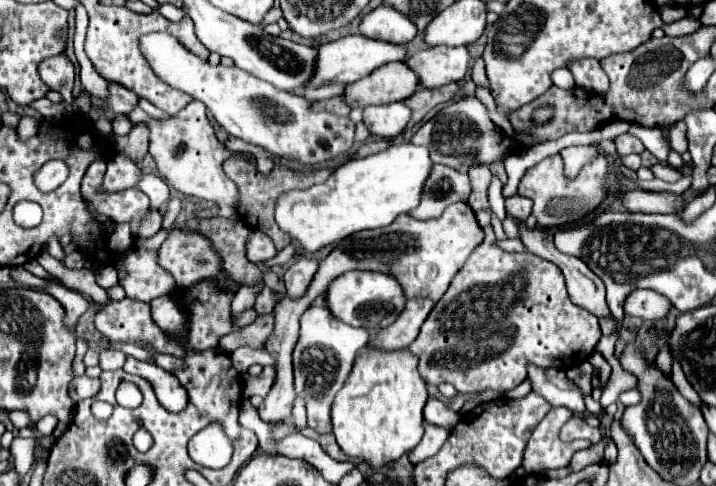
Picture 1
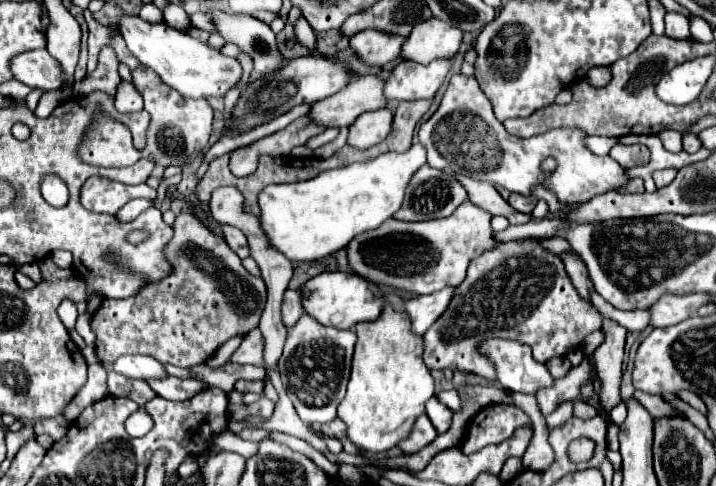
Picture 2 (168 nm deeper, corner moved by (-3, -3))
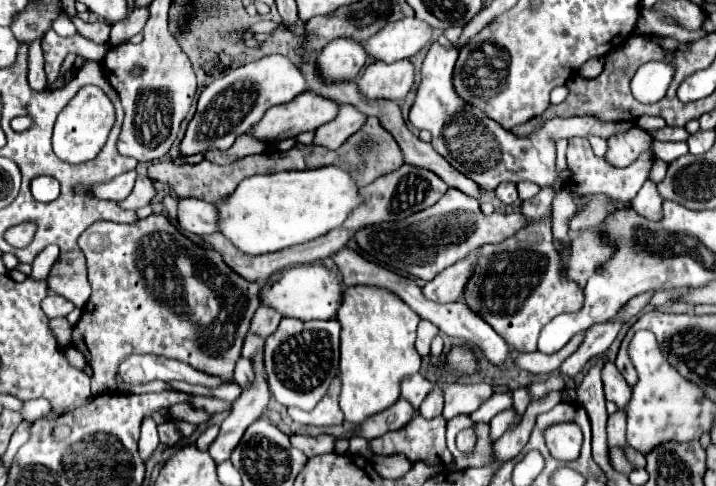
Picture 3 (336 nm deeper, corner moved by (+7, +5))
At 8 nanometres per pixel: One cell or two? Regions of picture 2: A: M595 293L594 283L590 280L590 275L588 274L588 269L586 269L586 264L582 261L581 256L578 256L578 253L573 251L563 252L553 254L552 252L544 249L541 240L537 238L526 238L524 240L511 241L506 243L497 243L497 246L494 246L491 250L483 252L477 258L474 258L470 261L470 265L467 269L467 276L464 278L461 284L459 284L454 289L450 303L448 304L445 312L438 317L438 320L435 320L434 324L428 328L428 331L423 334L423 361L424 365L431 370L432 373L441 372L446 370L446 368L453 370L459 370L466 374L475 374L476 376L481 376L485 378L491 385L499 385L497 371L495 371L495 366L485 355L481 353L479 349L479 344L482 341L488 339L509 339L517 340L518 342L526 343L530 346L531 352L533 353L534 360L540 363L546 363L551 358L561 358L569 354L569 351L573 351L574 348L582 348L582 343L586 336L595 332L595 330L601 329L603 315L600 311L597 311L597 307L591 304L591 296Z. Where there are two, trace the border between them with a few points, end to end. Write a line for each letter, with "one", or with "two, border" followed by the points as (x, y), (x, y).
A: two, border (559, 255), (558, 257), (573, 287), (582, 298), (590, 303)

